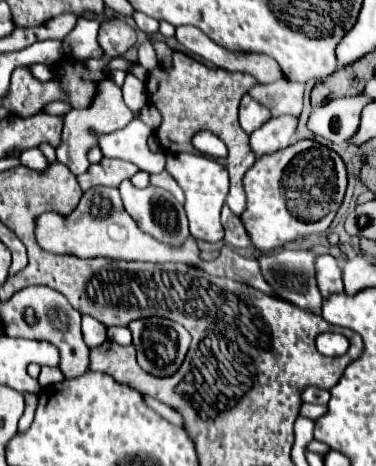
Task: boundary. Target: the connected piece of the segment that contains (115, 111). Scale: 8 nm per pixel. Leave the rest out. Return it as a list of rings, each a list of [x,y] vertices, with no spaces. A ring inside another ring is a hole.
[[[111,78],[101,80],[101,84],[97,88],[97,96],[95,96],[95,100],[89,108],[69,110],[65,114],[65,126],[63,126],[63,132],[61,132],[61,142],[65,142],[67,150],[57,150],[57,160],[61,164],[65,164],[73,174],[83,174],[85,168],[87,168],[87,150],[97,144],[95,136],[91,136],[91,130],[97,130],[97,132],[103,132],[103,134],[117,132],[117,130],[125,128],[133,118],[137,118],[137,114],[131,112],[125,106],[125,102],[121,98],[121,88]]]

